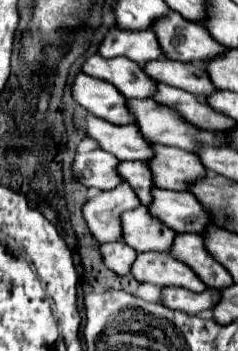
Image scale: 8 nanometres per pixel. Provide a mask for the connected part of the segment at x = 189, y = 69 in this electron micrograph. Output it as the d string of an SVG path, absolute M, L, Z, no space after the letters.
M154 59L154 61L144 63L142 67L158 83L168 83L168 85L184 89L196 97L202 97L202 95L208 95L210 91L214 91L214 85L208 79L206 71L196 63L180 63L180 61L172 61L172 59Z

